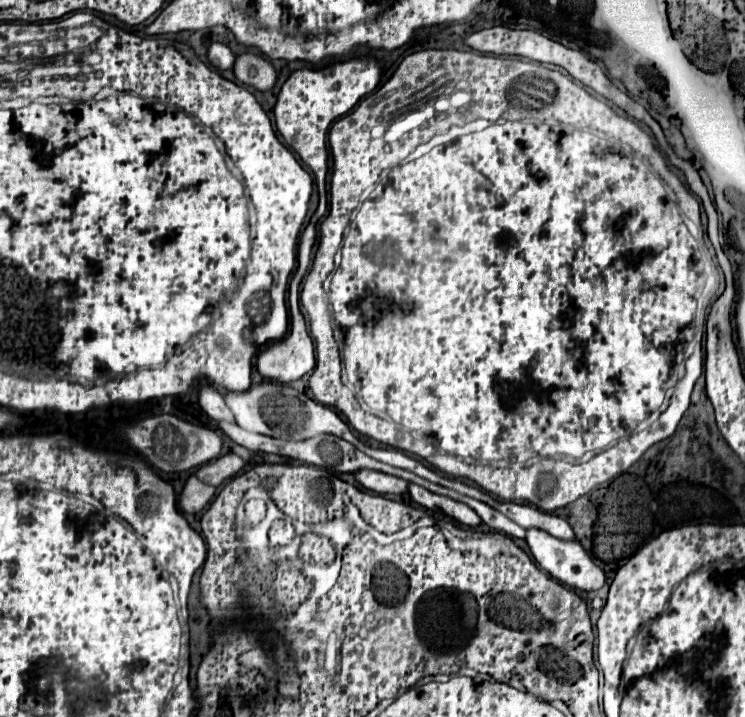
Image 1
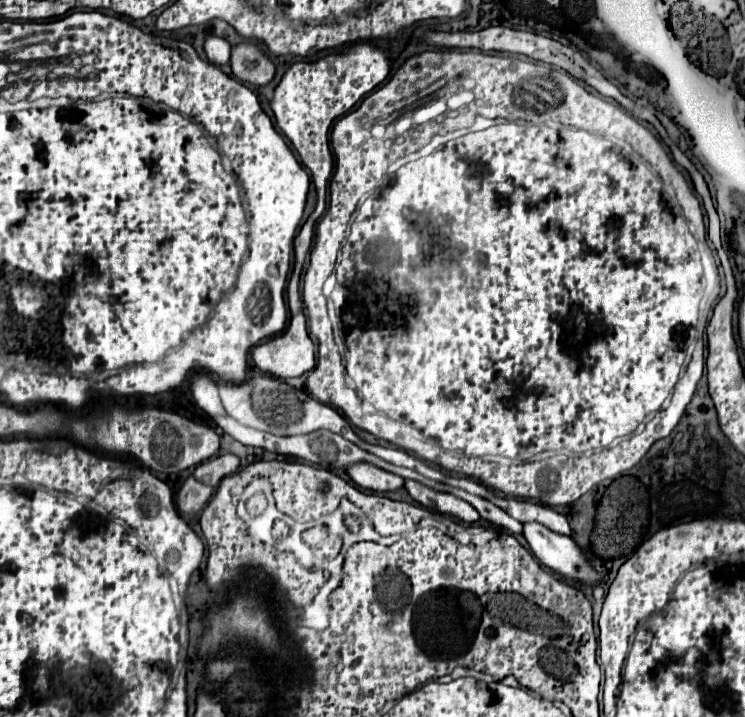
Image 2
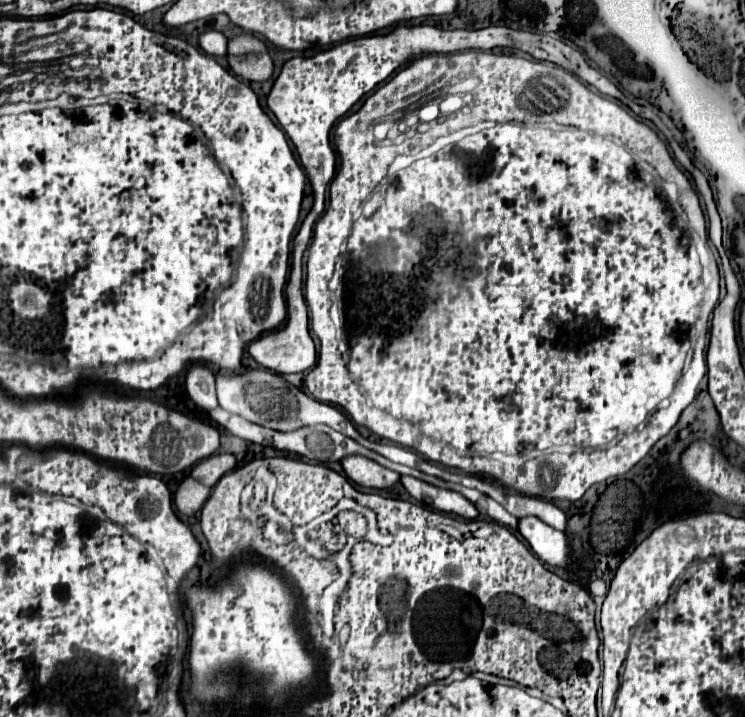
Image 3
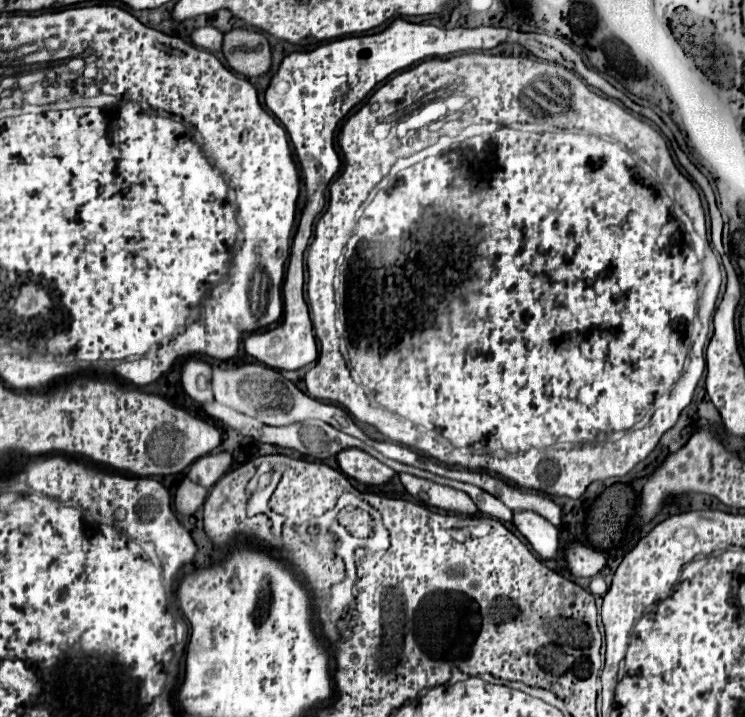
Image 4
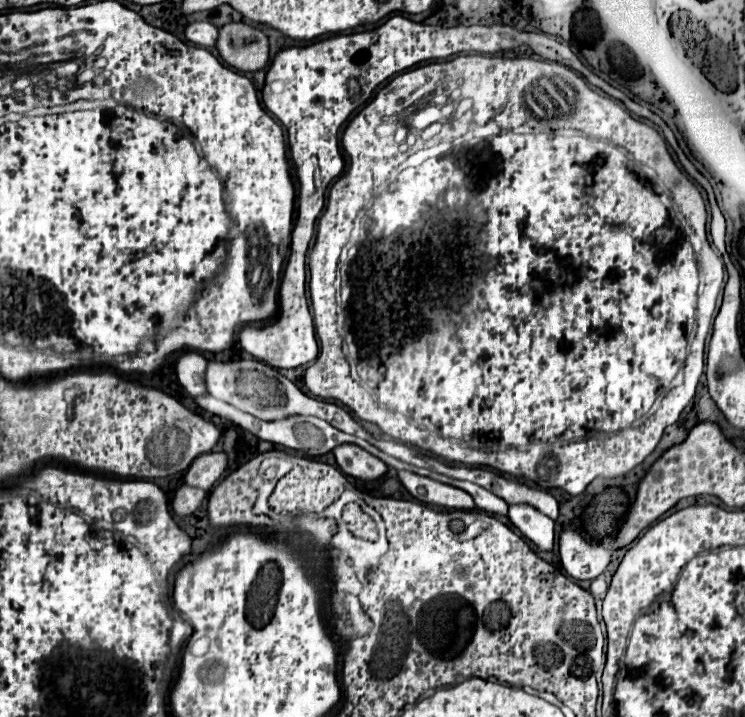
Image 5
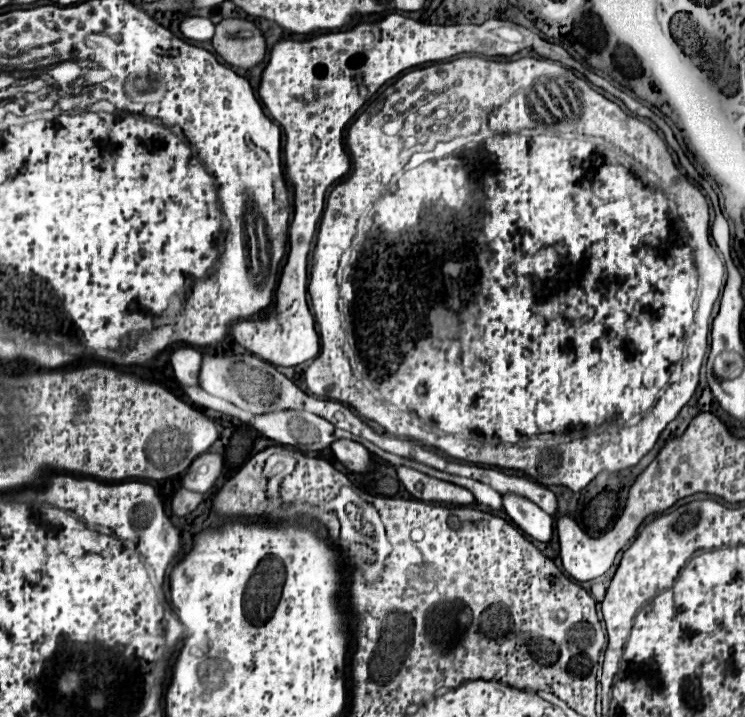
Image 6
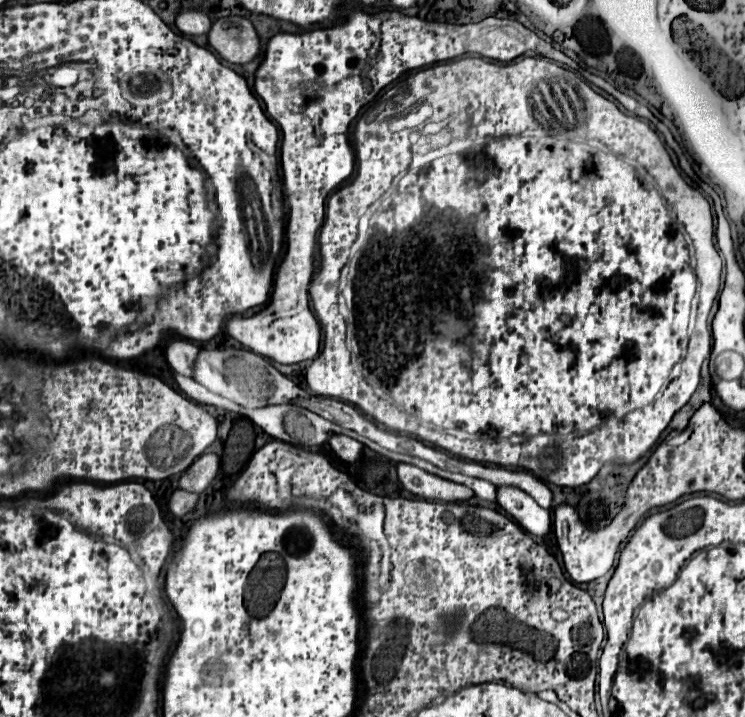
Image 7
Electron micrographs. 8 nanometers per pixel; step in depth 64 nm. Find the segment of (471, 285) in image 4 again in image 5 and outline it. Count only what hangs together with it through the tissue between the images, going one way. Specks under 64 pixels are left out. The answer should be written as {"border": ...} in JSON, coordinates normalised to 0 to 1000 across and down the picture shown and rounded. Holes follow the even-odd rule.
{"border":[[[640,75],[615,79],[596,89],[577,89],[529,109],[464,176],[462,212],[467,215],[467,240],[451,254],[451,262],[442,265],[440,285],[435,298],[430,301],[424,338],[413,365],[419,441],[432,485],[424,505],[408,519],[411,541],[421,552],[454,558],[470,569],[479,583],[502,589],[529,612],[558,619],[565,628],[596,639],[596,643],[658,650],[668,658],[686,661],[690,667],[719,672],[728,681],[752,681],[768,692],[781,689],[787,678],[803,664],[827,667],[856,650],[881,625],[891,597],[905,591],[918,566],[932,555],[932,544],[945,519],[945,485],[957,452],[961,418],[972,400],[972,365],[949,332],[948,285],[937,262],[905,229],[891,192],[872,176],[851,167],[827,142],[795,128],[788,114],[760,92],[744,85],[719,85],[709,78],[682,82]],[[728,106],[744,112],[749,109],[760,114],[765,126],[770,126],[773,142],[765,139],[765,156],[754,156],[754,173],[765,173],[765,179],[740,187],[723,185],[719,190],[685,184],[714,165],[714,156],[703,145],[703,128]],[[574,112],[617,112],[617,126],[623,128],[623,134],[628,134],[631,139],[636,137],[635,158],[628,155],[617,166],[609,166],[612,145],[605,142],[596,148],[576,146],[550,166],[534,169],[526,180],[523,172],[510,174],[515,162],[526,162],[532,156],[540,156],[540,151],[548,151],[553,142],[540,139],[550,137]],[[532,343],[537,343],[537,360],[526,365],[526,354],[534,351]],[[518,374],[521,404],[515,410],[515,418],[510,418],[513,413],[507,410],[507,404],[513,404],[510,391],[515,388],[513,382],[518,379]],[[937,375],[944,396],[938,414],[934,413]],[[513,430],[521,430],[521,460],[513,460],[513,452],[518,446],[513,444]]]}

